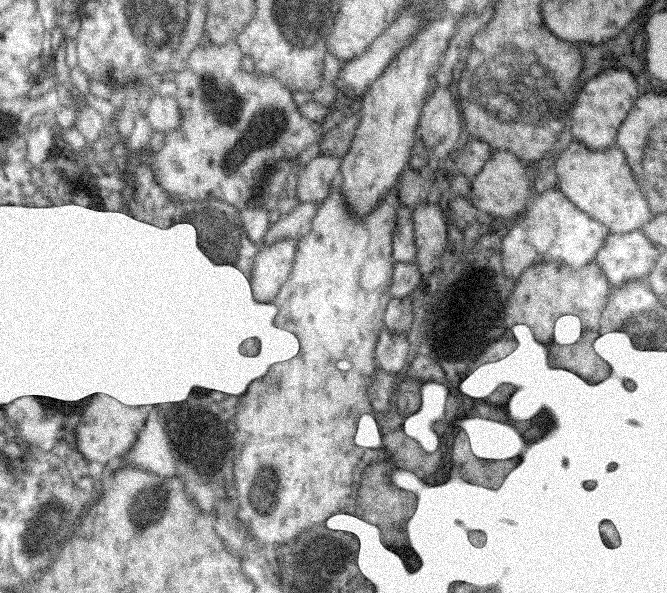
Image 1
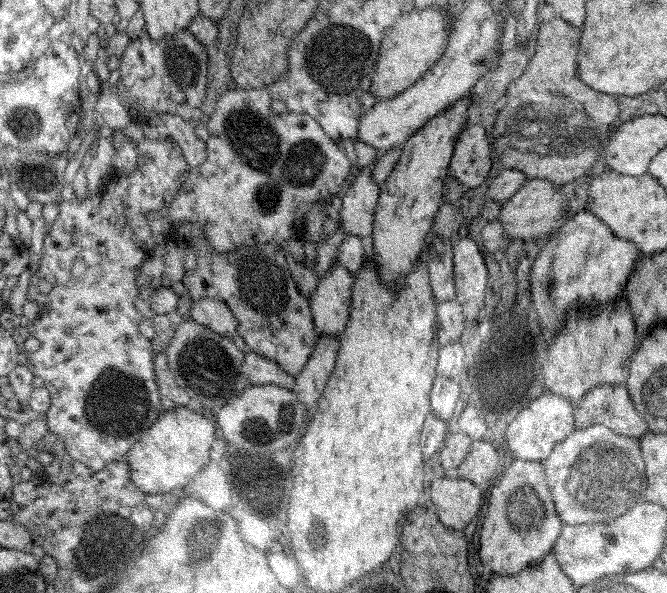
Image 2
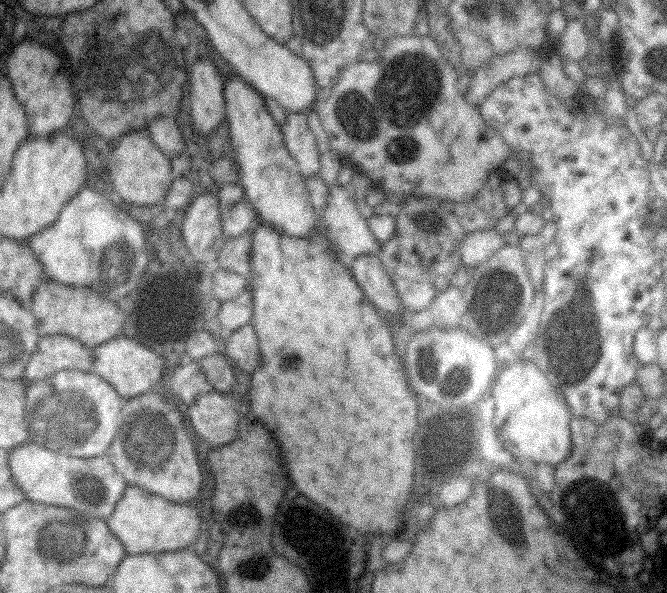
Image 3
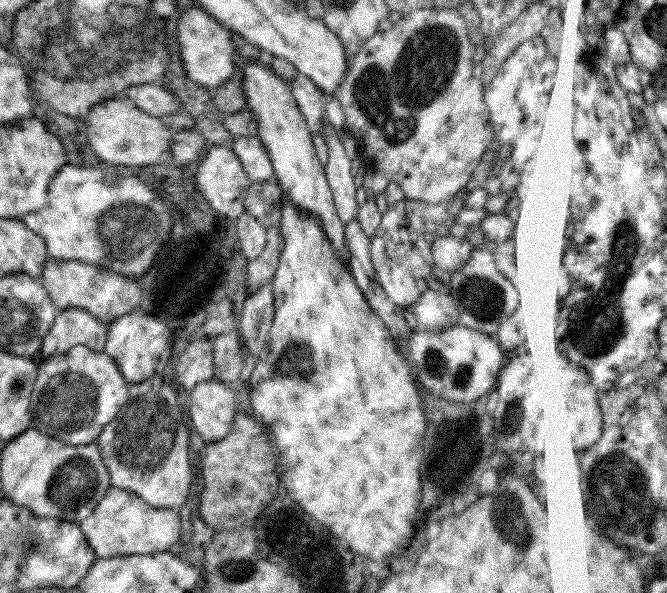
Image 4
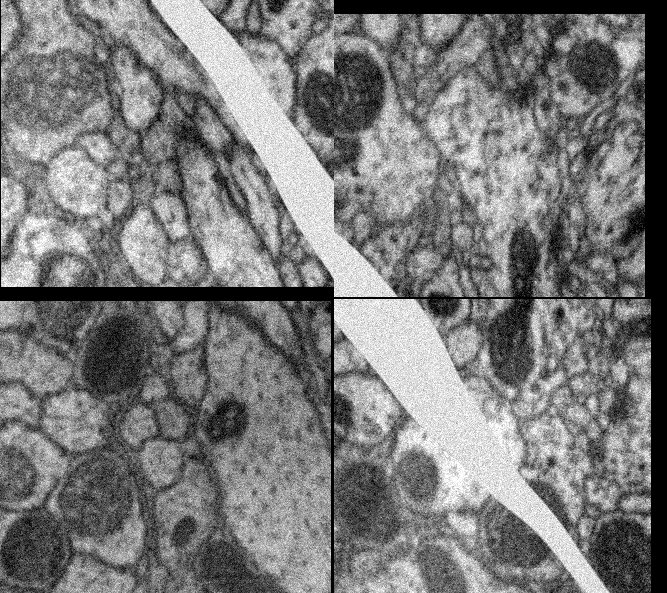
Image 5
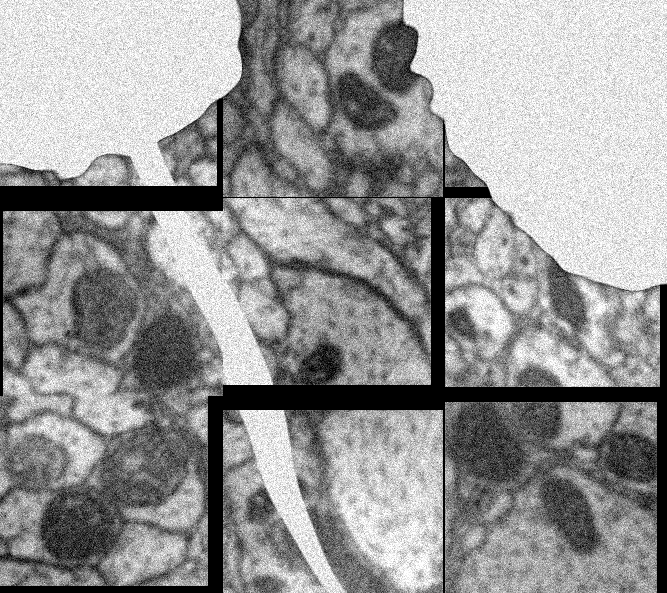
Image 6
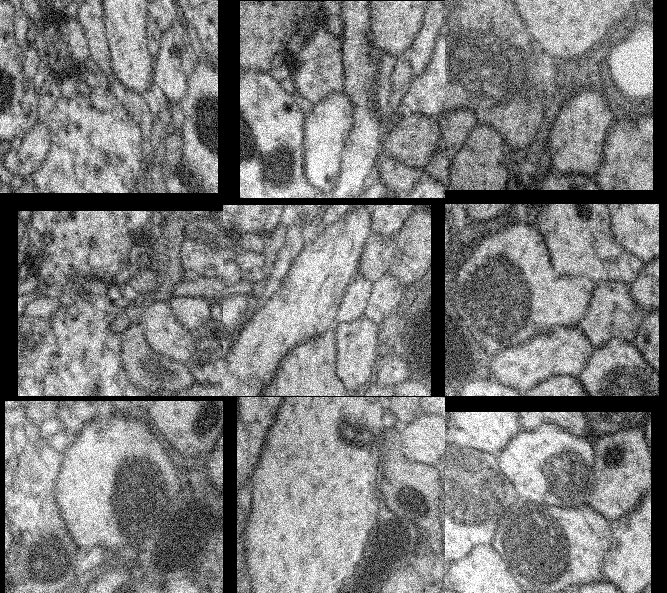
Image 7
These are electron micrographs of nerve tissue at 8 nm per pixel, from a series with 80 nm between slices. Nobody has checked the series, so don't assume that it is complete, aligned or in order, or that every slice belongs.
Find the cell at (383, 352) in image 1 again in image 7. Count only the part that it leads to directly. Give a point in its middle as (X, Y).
(353, 302)

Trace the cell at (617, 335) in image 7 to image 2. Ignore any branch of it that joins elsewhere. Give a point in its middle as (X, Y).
(655, 288)

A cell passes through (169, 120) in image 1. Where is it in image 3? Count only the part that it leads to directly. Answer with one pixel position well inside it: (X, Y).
(520, 62)

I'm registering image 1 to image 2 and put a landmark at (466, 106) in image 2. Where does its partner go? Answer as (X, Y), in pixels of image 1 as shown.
(426, 57)

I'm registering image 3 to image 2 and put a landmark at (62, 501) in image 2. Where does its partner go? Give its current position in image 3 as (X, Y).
(633, 471)

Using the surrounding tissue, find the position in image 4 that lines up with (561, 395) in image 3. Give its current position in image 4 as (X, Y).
(585, 373)

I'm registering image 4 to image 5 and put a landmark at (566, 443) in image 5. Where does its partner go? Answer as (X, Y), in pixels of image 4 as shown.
(650, 412)

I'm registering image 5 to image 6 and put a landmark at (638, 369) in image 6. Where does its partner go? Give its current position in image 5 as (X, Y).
(550, 427)

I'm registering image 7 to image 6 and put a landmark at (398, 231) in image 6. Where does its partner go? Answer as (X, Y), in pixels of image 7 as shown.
(238, 306)

